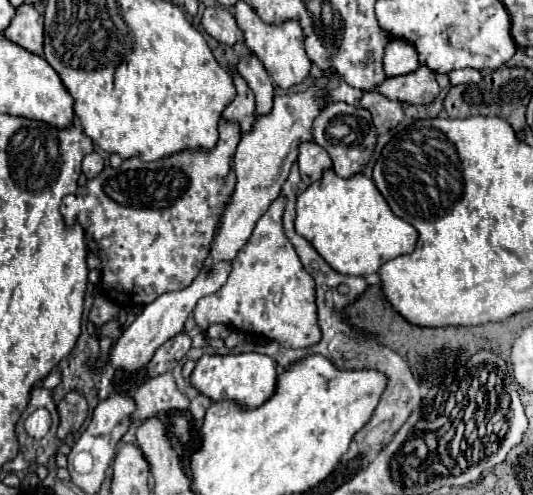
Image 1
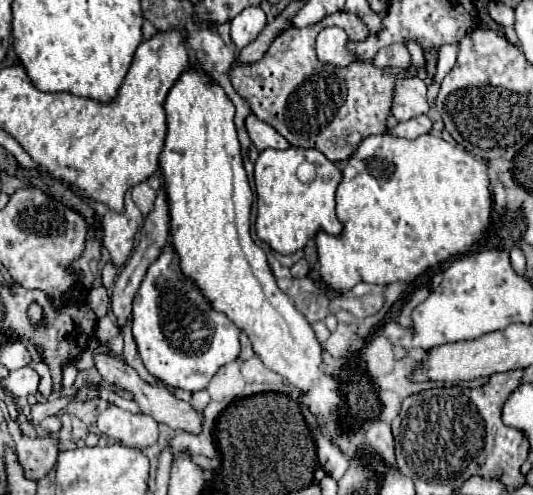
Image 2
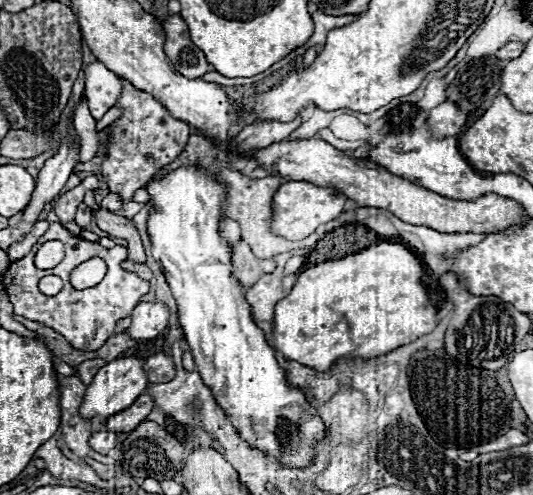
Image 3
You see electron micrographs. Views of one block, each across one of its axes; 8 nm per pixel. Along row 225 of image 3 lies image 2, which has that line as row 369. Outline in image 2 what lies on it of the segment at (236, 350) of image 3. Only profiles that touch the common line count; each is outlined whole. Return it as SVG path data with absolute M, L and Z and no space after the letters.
M172 246L162 248L160 256L150 264L136 296L132 302L132 334L138 346L138 354L146 366L146 370L162 380L168 388L182 388L188 392L198 392L208 386L212 376L226 366L228 362L234 362L240 354L240 342L238 342L238 326L230 322L224 314L216 312L212 304L202 296L200 288L180 270L178 254Z

